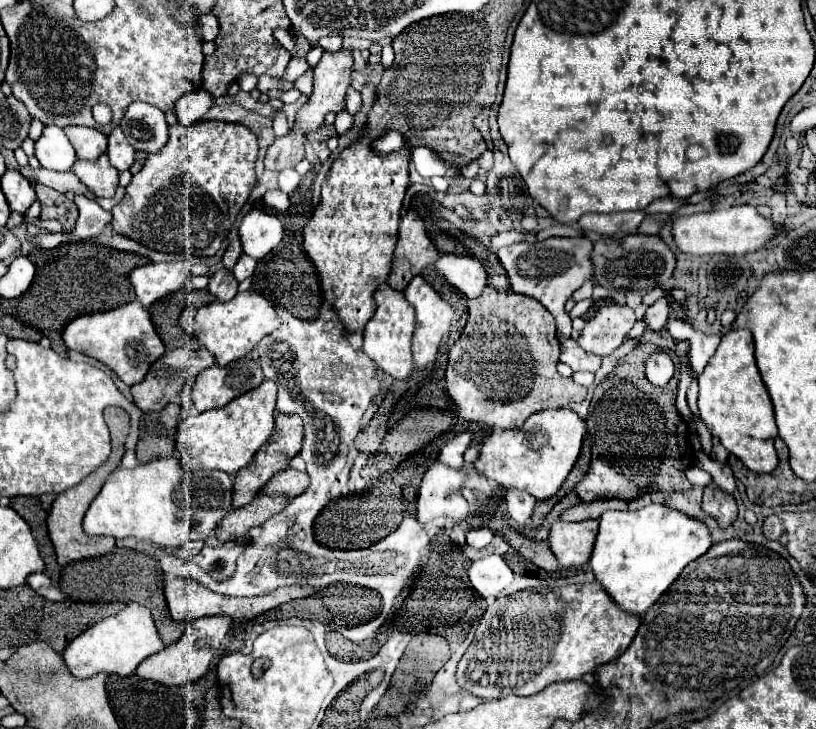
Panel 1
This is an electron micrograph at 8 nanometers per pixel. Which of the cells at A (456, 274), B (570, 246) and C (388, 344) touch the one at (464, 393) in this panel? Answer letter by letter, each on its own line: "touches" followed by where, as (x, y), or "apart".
A: touches (478, 295)
B: touches (542, 306)
C: apart

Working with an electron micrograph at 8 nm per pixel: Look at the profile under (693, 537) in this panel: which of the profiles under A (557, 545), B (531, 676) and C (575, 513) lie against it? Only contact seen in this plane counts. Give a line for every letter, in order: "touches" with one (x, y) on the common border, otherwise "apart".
A: touches (594, 542)
B: touches (613, 600)
C: touches (612, 509)

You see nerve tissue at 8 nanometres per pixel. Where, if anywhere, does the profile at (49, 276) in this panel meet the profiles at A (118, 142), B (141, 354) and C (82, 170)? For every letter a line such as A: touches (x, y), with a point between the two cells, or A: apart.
A: apart
B: touches (95, 312)
C: apart

